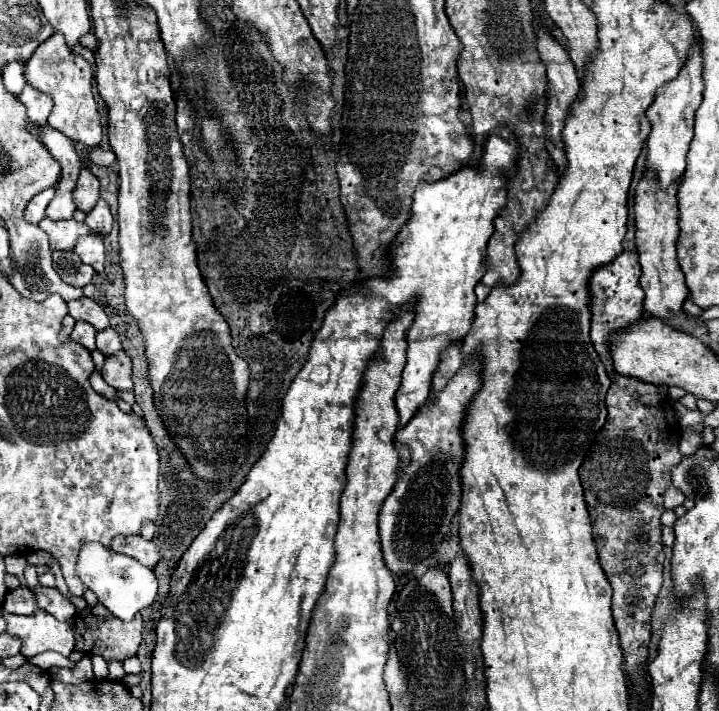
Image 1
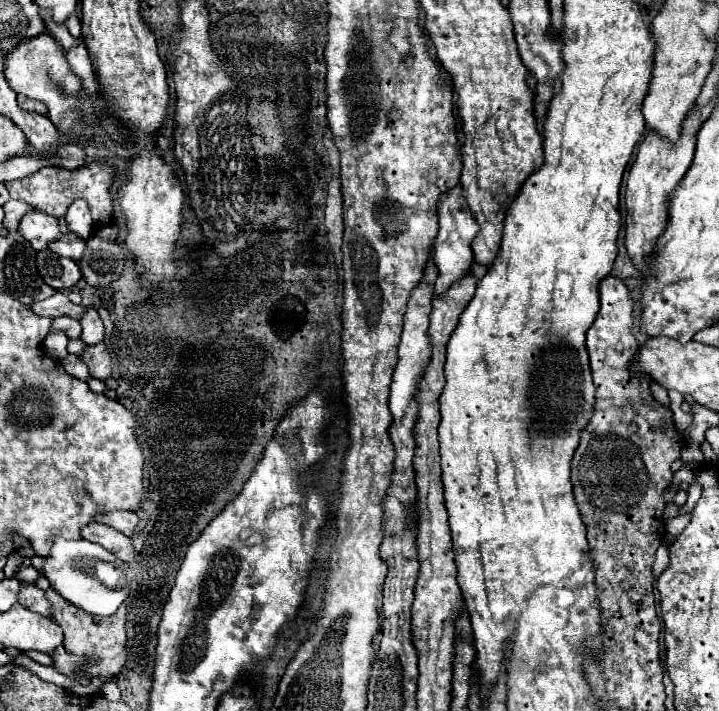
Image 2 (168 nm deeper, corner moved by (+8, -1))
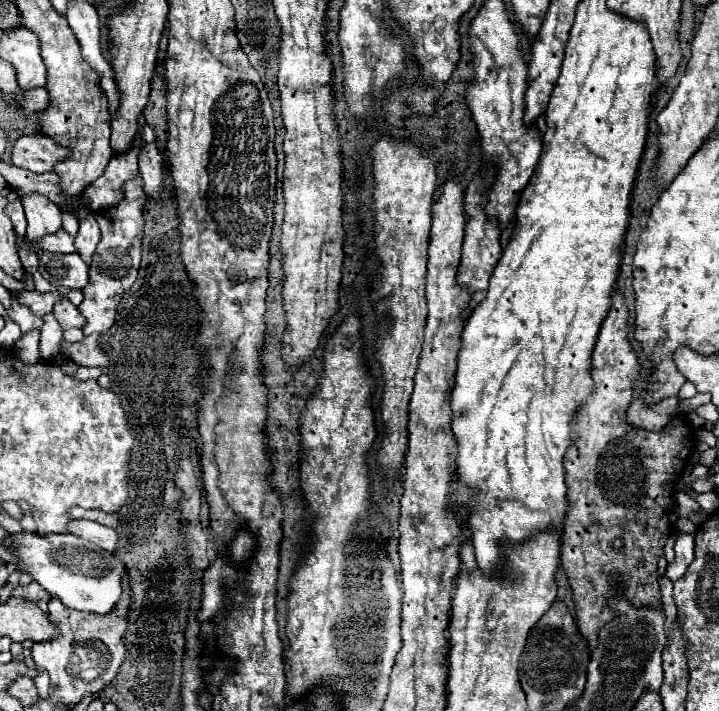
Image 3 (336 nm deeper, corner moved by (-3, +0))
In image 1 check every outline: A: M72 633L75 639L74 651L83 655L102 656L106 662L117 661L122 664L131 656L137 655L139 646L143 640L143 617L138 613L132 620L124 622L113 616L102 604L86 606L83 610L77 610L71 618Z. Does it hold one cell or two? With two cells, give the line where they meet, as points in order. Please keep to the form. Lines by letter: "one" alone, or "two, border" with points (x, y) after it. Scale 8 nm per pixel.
A: one

